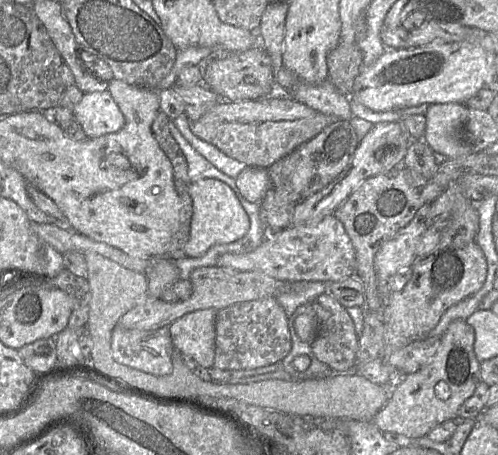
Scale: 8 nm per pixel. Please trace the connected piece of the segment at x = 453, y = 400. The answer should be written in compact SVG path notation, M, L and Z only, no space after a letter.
M455 320L441 338L438 351L426 366L395 381L390 398L373 419L383 433L395 432L412 439L427 436L443 422L454 420L461 405L473 395L481 381L481 362L474 353L473 327L466 320Z

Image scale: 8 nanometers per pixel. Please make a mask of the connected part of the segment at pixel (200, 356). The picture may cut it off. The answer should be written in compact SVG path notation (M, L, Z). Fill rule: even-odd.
M213 308L196 310L169 326L174 349L209 369L214 365L217 313Z

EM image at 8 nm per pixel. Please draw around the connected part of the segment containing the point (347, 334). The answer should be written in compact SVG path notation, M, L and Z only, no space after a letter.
M328 291L316 298L330 316L318 322L318 331L311 349L319 361L336 373L352 372L356 368L359 347L354 323L346 308Z

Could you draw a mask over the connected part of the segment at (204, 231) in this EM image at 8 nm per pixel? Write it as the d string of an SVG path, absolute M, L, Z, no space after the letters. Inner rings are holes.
M206 178L190 184L193 215L189 240L185 246L188 258L202 256L216 244L226 244L241 239L249 229L249 217L234 191L224 182Z

